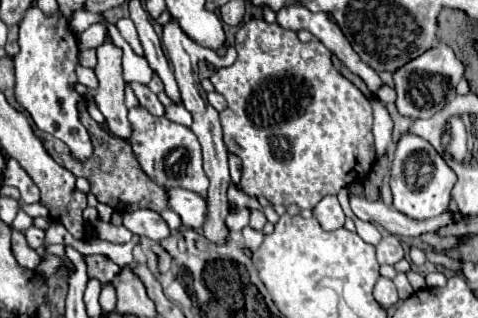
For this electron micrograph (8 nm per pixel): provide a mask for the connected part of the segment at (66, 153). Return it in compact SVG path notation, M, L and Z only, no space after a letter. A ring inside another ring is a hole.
M79 102L80 121L85 124L91 141L93 144L93 154L87 160L77 160L71 150L67 148L65 142L57 140L55 136L49 134L41 134L41 140L47 148L47 152L53 156L55 162L63 164L67 170L71 170L75 176L83 176L89 180L91 184L91 192L97 196L99 202L105 202L109 206L113 206L117 212L131 212L131 210L139 210L139 208L149 208L155 212L161 212L163 208L167 208L167 196L165 196L165 188L155 184L151 178L147 178L147 174L141 170L129 142L121 140L121 138L113 138L111 134L107 134L87 112L85 102Z

